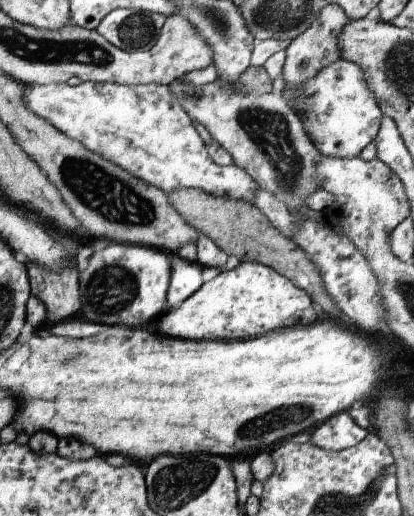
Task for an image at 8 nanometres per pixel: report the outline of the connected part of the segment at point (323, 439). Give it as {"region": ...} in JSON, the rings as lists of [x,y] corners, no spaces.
{"region":[[[343,411],[317,425],[309,442],[328,451],[340,451],[361,442],[367,433],[353,421],[348,411]]]}

